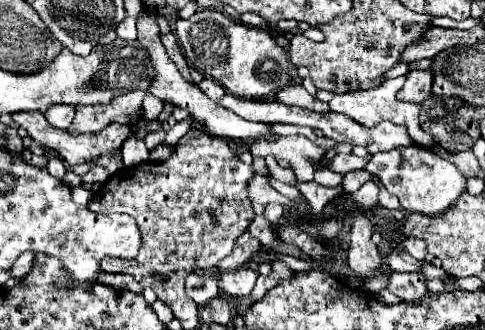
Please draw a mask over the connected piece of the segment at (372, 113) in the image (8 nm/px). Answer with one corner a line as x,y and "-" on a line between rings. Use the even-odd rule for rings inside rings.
398,76
398,78
394,78
394,80
386,80
384,86
378,86
378,88
372,88
372,90
356,90
356,92
352,92
352,94
334,96
334,98
330,100
330,110
332,110
332,112
346,114
346,116
354,118
356,122
360,122
362,126
376,126
376,124
382,122
382,120
390,120
390,122
394,122
394,124
404,124
404,126
408,128
410,138
412,138
416,144
420,144
420,146
424,146
424,148
430,148
430,146
434,144
434,138
432,138
430,134
426,134
426,132
420,128
420,120
418,120
418,116
420,116
420,104
400,102
400,100
396,98
396,94
398,94
398,90
402,88
404,80
406,80
404,76

